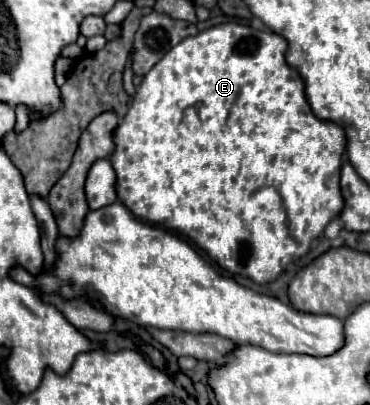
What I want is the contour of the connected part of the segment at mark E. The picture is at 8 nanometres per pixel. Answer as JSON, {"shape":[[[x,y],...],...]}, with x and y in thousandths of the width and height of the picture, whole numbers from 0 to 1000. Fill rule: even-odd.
{"shape":[[[614,54],[559,69],[527,89],[500,94],[473,119],[462,119],[392,188],[381,212],[370,217],[349,277],[332,301],[311,321],[311,375],[300,385],[300,405],[316,425],[316,489],[332,499],[354,528],[376,543],[397,543],[419,558],[478,568],[484,578],[522,593],[543,617],[565,627],[597,662],[624,677],[673,681],[695,701],[738,696],[781,652],[819,627],[830,627],[841,598],[873,573],[873,563],[922,523],[927,484],[916,459],[916,430],[927,405],[927,375],[938,360],[932,321],[905,301],[862,296],[824,242],[824,212],[803,173],[776,163],[770,153],[776,99],[743,79],[684,74],[678,64]]]}

